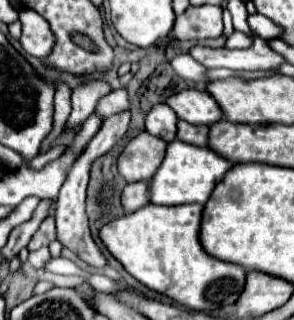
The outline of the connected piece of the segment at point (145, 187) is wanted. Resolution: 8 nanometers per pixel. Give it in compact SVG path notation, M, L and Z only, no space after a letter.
M133 182L123 188L121 204L123 204L125 212L135 212L147 202L151 202L149 200L149 182Z

